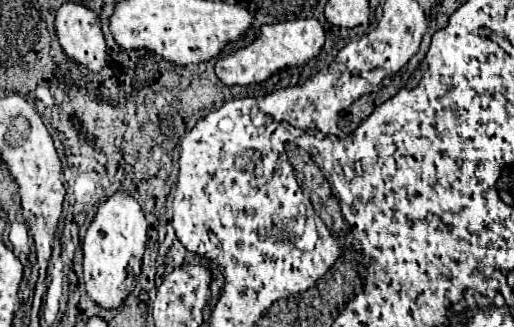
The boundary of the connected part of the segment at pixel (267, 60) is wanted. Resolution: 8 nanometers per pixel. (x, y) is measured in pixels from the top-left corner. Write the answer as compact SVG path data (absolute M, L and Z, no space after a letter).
M314 17L262 25L260 35L250 45L238 47L216 59L216 75L226 85L260 83L284 67L294 67L294 65L306 63L308 59L312 59L314 55L320 53L322 45L324 45L324 27Z

